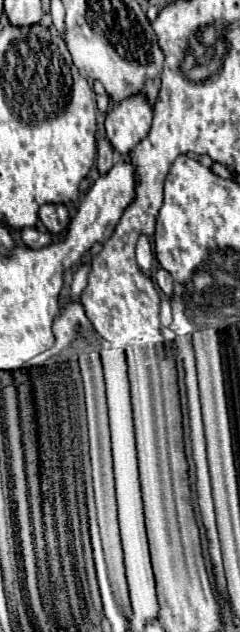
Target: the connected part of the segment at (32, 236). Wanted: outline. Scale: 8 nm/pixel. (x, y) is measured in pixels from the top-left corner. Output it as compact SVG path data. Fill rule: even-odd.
M34 227L23 229L21 231L21 238L24 244L32 249L42 248L52 241L52 235L48 231L42 233Z

